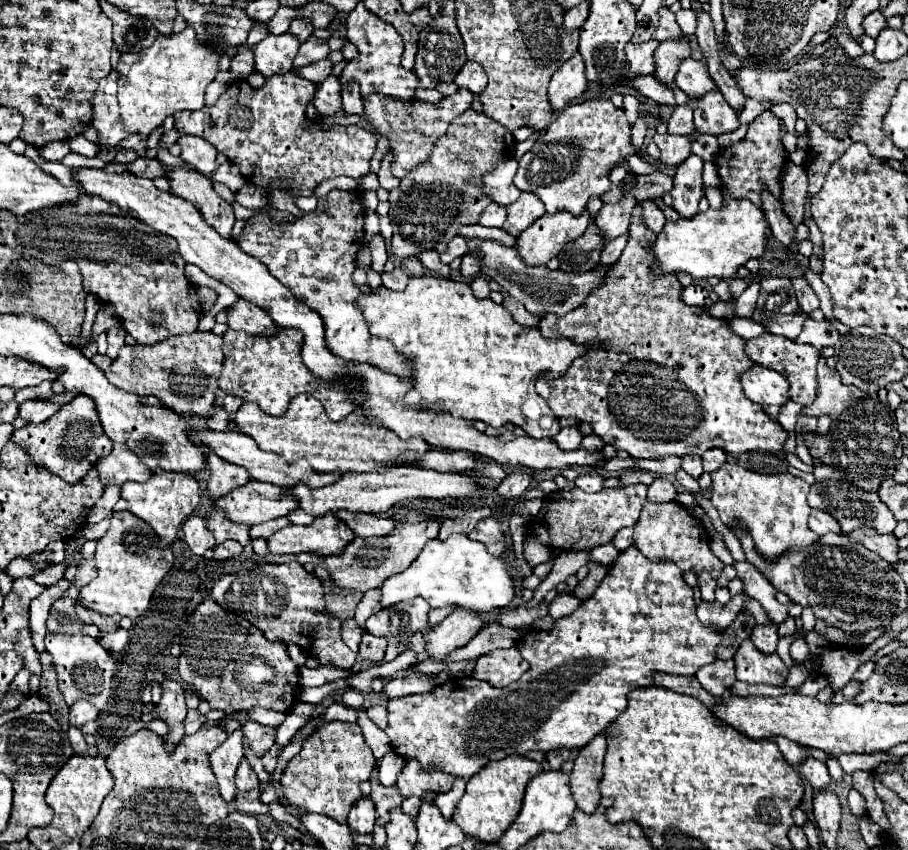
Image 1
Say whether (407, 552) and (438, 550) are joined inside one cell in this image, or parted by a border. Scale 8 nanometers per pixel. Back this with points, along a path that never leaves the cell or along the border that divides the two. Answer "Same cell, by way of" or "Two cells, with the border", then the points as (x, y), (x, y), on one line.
Two cells, with the border (380, 588), (386, 579), (404, 572), (414, 562), (414, 559), (418, 557), (420, 551), (428, 544), (428, 541), (438, 538)

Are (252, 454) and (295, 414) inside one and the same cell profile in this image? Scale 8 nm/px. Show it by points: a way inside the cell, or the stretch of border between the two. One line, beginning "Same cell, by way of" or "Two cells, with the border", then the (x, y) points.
Two cells, with the border (234, 428), (244, 433), (244, 435), (252, 437), (260, 449), (277, 453), (287, 460), (306, 459), (316, 470)

